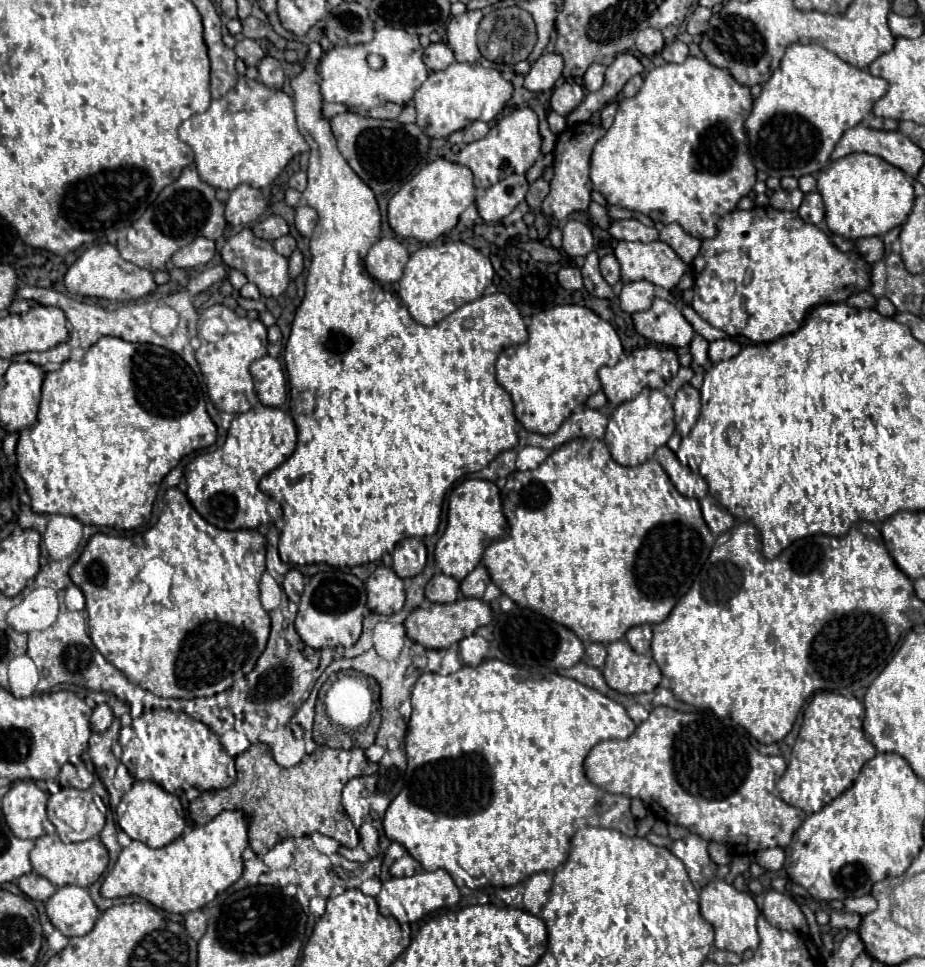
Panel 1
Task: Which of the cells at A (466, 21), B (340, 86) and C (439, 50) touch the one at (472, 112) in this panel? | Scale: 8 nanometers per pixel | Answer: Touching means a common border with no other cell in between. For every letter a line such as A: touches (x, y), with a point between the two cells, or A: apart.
A: touches (480, 65)
B: touches (419, 87)
C: touches (444, 68)

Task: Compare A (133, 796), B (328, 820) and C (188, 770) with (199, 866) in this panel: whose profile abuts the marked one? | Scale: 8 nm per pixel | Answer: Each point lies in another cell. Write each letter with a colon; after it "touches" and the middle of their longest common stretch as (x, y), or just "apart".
A: touches (155, 847)
B: touches (232, 809)
C: apart

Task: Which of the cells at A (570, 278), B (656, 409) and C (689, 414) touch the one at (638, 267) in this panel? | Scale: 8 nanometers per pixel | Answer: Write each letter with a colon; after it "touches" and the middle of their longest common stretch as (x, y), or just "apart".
A: apart
B: apart
C: apart

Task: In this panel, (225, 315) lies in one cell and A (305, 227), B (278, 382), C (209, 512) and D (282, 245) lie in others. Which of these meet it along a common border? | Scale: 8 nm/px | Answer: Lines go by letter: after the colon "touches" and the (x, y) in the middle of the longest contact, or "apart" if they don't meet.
A: apart
B: touches (252, 376)
C: touches (246, 411)
D: apart

